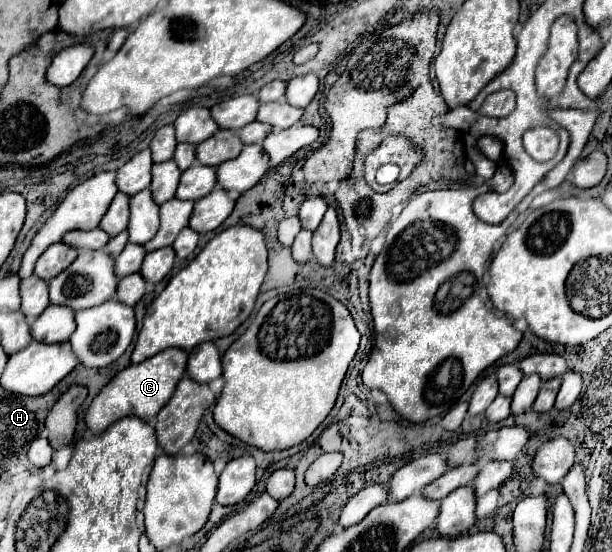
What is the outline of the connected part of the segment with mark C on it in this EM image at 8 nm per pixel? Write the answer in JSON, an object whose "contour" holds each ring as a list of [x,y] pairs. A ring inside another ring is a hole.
{"contour":[[[170,347],[164,349],[162,353],[138,363],[138,365],[130,365],[126,369],[122,369],[92,401],[92,405],[86,411],[86,425],[92,433],[102,433],[104,429],[108,429],[114,421],[122,419],[122,417],[140,417],[144,421],[156,417],[156,413],[168,403],[168,399],[172,397],[176,383],[178,383],[178,375],[176,375],[176,357],[184,357],[184,351],[178,347]]]}

